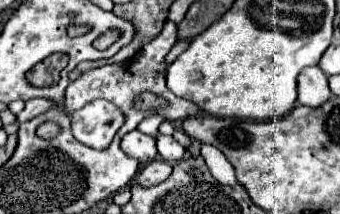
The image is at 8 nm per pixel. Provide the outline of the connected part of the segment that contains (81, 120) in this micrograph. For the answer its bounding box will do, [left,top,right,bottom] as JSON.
[71,99,125,150]

